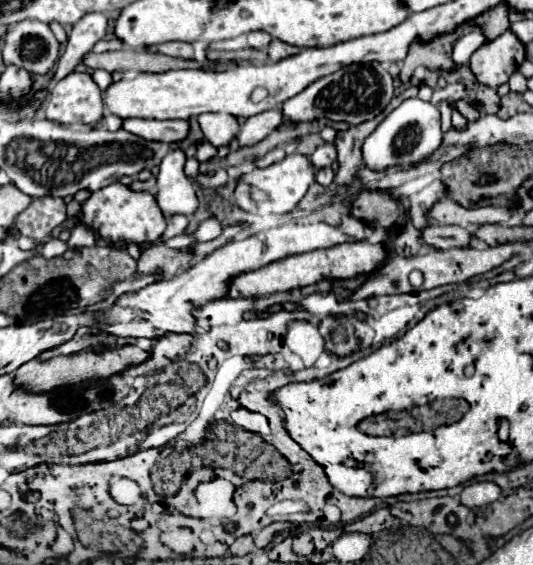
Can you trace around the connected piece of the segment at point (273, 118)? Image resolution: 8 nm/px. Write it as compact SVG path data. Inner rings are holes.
M266 110L256 116L250 116L242 126L240 126L240 136L238 142L240 146L252 146L260 140L264 140L276 126L282 124L282 110Z

